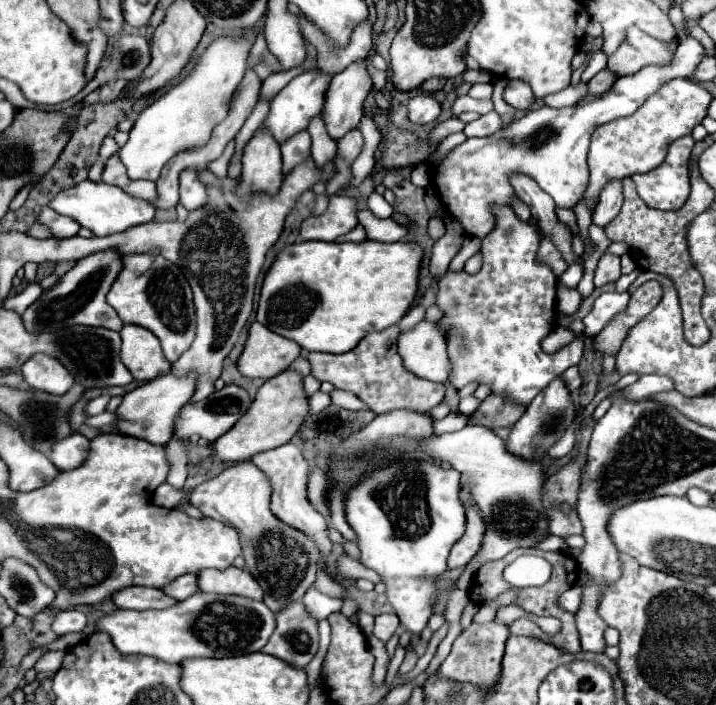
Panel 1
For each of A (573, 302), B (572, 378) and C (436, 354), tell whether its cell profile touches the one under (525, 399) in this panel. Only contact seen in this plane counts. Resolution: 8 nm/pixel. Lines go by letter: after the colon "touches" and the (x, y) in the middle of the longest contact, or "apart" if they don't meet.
A: touches (555, 298)
B: touches (566, 369)
C: touches (446, 350)

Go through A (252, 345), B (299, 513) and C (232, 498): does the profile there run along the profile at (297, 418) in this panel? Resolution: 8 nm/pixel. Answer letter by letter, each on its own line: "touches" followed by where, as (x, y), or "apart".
A: touches (276, 374)
B: touches (268, 450)
C: touches (239, 461)

